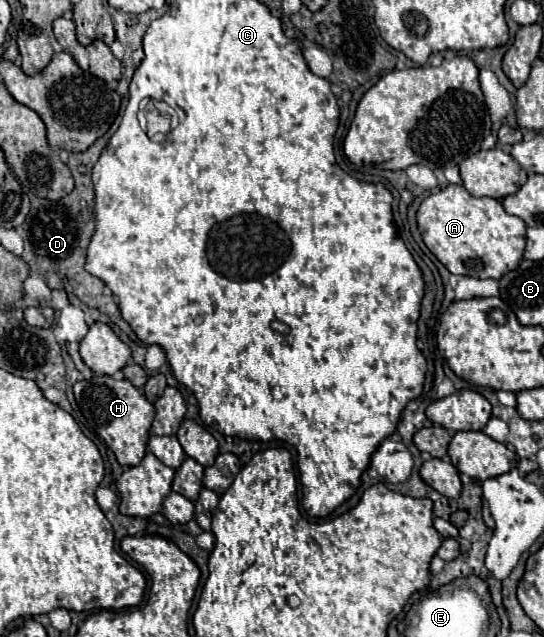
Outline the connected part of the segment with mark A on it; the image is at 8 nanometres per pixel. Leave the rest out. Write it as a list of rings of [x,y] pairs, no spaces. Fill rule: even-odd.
[[[448,185],[428,195],[418,209],[418,229],[426,247],[454,275],[500,279],[518,267],[526,247],[526,223],[508,215],[492,197],[470,195],[464,185]]]

